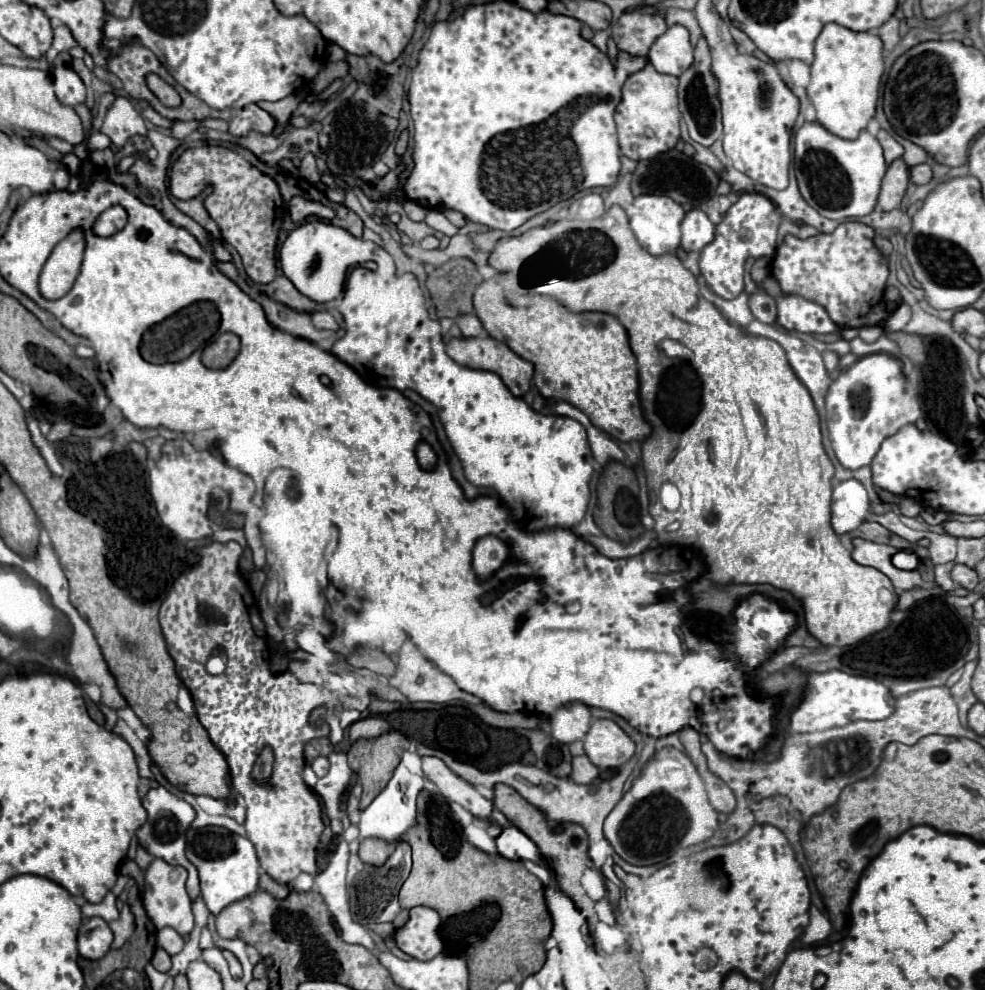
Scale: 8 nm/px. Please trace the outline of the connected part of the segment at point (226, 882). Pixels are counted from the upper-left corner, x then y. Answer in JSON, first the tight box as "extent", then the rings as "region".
{"extent":[187,827,259,915],"region":[[[203,827],[187,831],[187,859],[197,867],[201,879],[201,897],[213,915],[219,915],[229,903],[239,901],[257,891],[259,859],[247,837],[231,833],[223,827]]]}

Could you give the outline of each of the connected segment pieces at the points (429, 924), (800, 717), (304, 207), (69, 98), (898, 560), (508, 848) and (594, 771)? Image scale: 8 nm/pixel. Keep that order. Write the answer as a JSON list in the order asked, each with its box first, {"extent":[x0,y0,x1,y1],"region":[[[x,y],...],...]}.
[{"extent":[393,907,443,961],"region":[[[413,907],[409,909],[409,919],[405,921],[405,925],[395,929],[393,941],[403,953],[419,961],[433,959],[443,949],[439,923],[441,919],[431,907]]]},{"extent":[791,671,895,733],"region":[[[827,671],[827,673],[809,673],[807,695],[801,705],[791,715],[791,729],[797,733],[821,731],[827,727],[839,727],[855,719],[865,721],[883,721],[895,711],[895,697],[889,687],[881,681],[861,675],[849,675],[843,671]]]},{"extent":[289,197,335,223],"region":[[[293,197],[289,201],[289,213],[291,213],[293,223],[301,223],[305,217],[311,217],[311,215],[315,215],[319,219],[333,219],[335,217],[335,211],[331,207],[303,199],[303,197]]]},{"extent":[55,67,85,107],"region":[[[71,67],[55,73],[55,95],[63,105],[75,107],[85,103],[85,85]]]},{"extent":[891,551,919,571],"region":[[[897,551],[893,557],[891,557],[891,563],[897,567],[897,569],[907,569],[907,571],[913,571],[919,567],[919,557],[917,553],[913,551]]]},{"extent":[495,825,545,865],"region":[[[513,825],[501,829],[501,833],[495,837],[495,845],[497,851],[507,859],[529,859],[539,865],[545,865],[545,859],[541,859],[537,845]]]},{"extent":[569,757,599,785],"region":[[[573,757],[573,771],[569,775],[575,783],[581,783],[581,785],[589,785],[593,783],[597,777],[599,777],[599,769],[585,757]]]}]

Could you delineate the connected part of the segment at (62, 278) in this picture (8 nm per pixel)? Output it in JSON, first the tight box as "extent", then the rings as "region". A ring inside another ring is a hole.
{"extent":[39,231,85,299],"region":[[[71,231],[49,255],[39,277],[39,289],[45,299],[59,299],[73,285],[81,259],[85,239],[81,231]]]}

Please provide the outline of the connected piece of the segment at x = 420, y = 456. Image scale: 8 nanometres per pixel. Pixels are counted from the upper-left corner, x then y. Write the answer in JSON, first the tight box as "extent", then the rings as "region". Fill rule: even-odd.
{"extent":[417,441,437,471],"region":[[[425,441],[419,443],[419,447],[417,447],[417,461],[419,461],[419,467],[425,469],[425,471],[431,471],[431,469],[435,467],[437,455],[435,455],[435,451],[431,449],[429,443],[425,443]]]}

